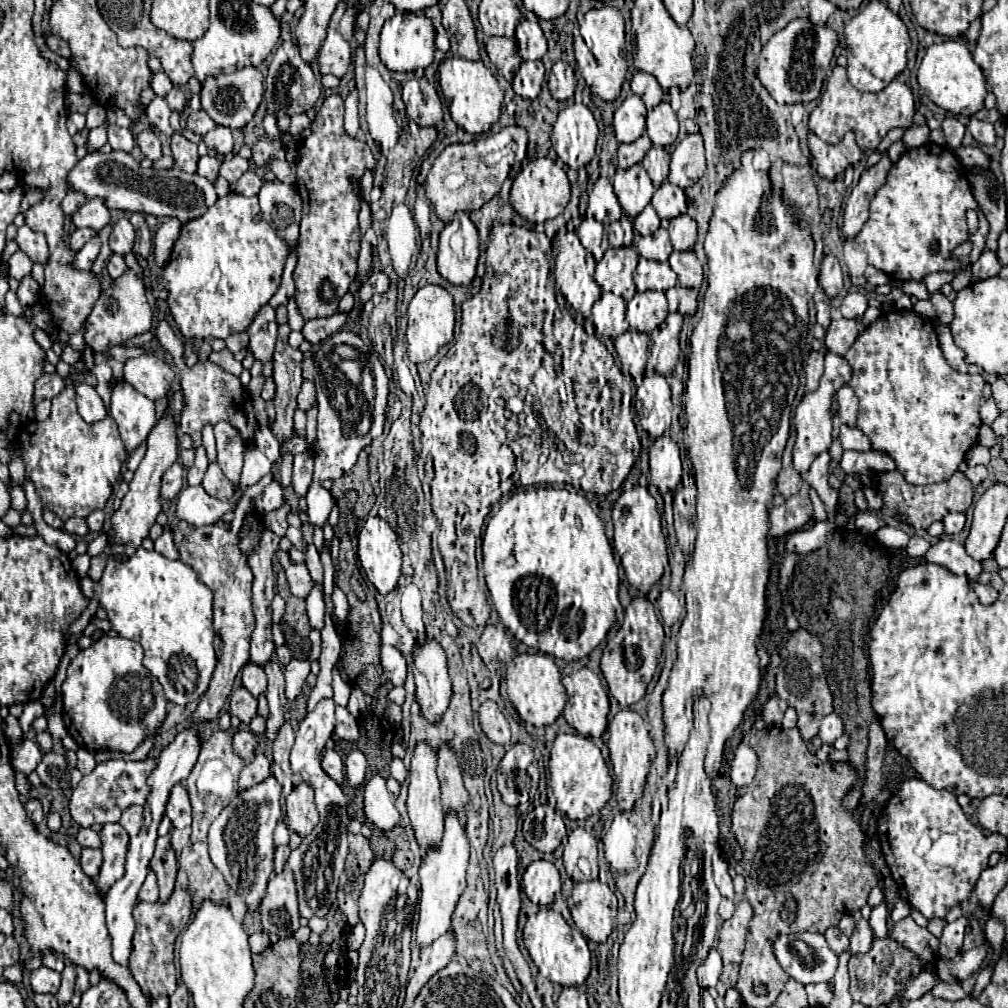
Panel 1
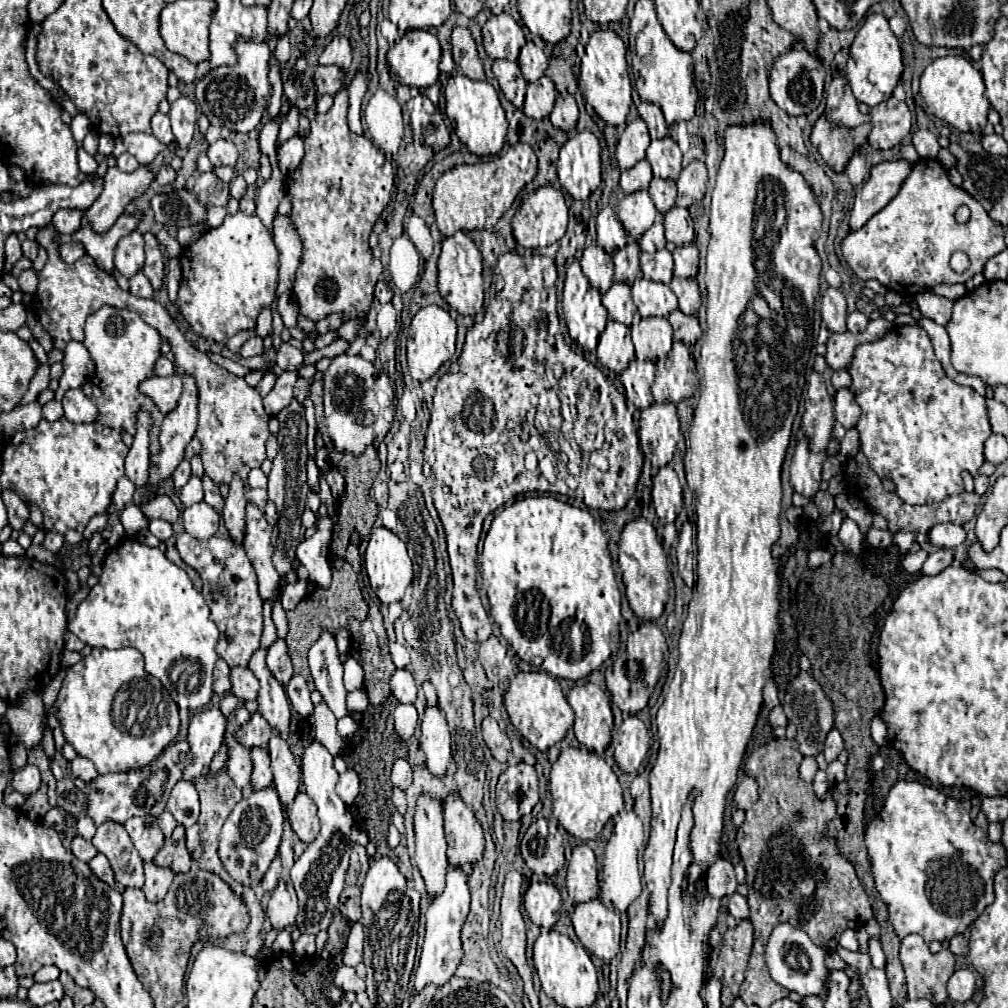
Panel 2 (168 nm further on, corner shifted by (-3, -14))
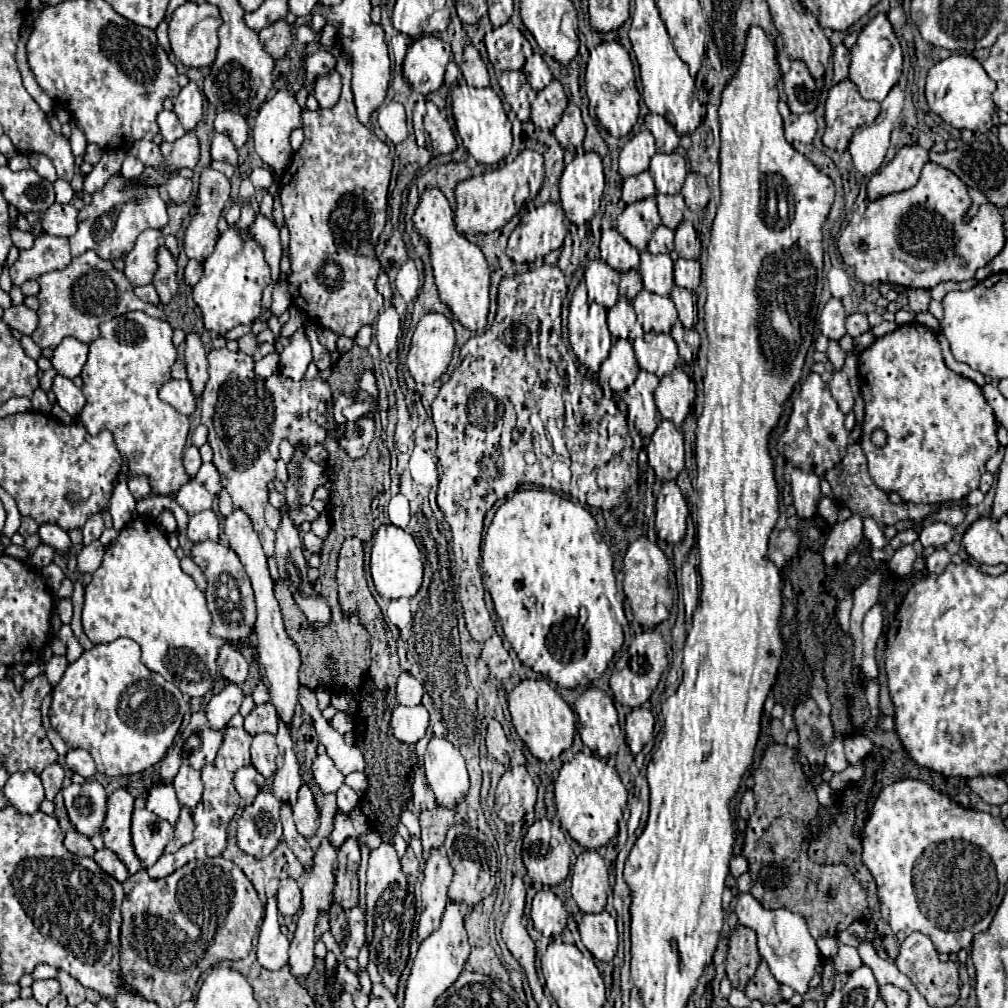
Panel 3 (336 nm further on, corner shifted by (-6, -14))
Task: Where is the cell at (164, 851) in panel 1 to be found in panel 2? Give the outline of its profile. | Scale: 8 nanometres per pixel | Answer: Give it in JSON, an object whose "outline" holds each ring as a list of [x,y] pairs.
{"outline":[[[177,824],[171,838],[165,840],[165,846],[157,852],[153,862],[159,866],[169,866],[175,874],[187,872],[191,868],[191,856],[185,846],[185,828],[181,824]]]}

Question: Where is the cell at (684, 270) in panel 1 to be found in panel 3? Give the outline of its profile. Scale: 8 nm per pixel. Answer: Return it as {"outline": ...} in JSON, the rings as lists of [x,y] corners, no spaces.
{"outline":[[[674,286],[670,292],[670,298],[674,300],[674,304],[678,308],[678,318],[684,324],[684,328],[692,328],[696,322],[696,300],[698,300],[696,294],[686,288]]]}

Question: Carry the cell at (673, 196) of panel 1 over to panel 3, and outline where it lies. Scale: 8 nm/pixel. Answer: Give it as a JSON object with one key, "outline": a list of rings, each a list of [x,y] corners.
{"outline":[[[686,218],[680,222],[680,226],[674,230],[674,250],[682,258],[700,258],[700,238],[692,226],[692,222]]]}

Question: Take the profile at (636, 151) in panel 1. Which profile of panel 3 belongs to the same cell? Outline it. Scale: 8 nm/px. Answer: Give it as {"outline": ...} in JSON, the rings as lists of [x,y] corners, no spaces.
{"outline":[[[648,170],[636,174],[636,176],[630,176],[624,180],[624,186],[622,186],[622,200],[626,204],[632,204],[636,200],[642,200],[642,198],[650,198],[656,194],[656,188],[652,184],[652,176]]]}

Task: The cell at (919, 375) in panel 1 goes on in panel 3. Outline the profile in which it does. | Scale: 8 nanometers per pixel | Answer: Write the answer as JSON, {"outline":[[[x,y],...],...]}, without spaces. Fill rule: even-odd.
{"outline":[[[910,322],[898,326],[888,336],[876,338],[872,346],[858,354],[858,380],[866,404],[860,444],[868,458],[868,472],[878,488],[884,492],[896,492],[904,502],[924,504],[954,502],[978,488],[980,476],[986,472],[986,460],[998,452],[994,412],[986,404],[980,386],[944,366],[940,344],[930,328]],[[876,428],[886,430],[888,434],[884,448],[876,448],[870,442]]]}

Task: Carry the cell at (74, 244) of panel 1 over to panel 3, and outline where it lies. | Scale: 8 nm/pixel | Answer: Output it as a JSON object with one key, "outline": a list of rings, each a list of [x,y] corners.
{"outline":[[[40,234],[30,250],[22,250],[20,258],[10,266],[10,278],[14,286],[22,286],[26,280],[38,278],[52,270],[64,270],[70,264],[68,238]]]}

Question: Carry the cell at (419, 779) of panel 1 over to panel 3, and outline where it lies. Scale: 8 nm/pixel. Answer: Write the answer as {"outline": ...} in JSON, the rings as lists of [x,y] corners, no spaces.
{"outline":[[[432,848],[430,858],[426,860],[424,880],[422,880],[422,912],[418,922],[418,936],[424,938],[432,934],[444,912],[448,900],[448,886],[452,880],[450,858],[442,848]]]}

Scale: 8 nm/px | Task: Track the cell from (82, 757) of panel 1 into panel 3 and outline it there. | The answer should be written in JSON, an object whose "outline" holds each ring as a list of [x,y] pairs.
{"outline":[[[70,750],[66,754],[66,764],[72,772],[78,772],[84,778],[92,778],[96,774],[96,764],[86,750]]]}

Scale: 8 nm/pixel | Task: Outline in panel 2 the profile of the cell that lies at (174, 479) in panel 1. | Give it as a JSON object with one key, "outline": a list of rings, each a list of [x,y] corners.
{"outline":[[[183,458],[183,462],[175,468],[175,472],[173,472],[173,482],[175,482],[175,488],[177,490],[181,490],[185,484],[187,484],[187,480],[191,478],[191,466],[189,466],[189,460],[187,458]]]}

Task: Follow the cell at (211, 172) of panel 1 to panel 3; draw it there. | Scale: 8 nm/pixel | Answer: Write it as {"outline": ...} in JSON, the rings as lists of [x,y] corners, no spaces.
{"outline":[[[204,168],[198,188],[196,214],[190,216],[188,228],[184,230],[184,252],[188,258],[202,262],[218,240],[218,218],[230,198],[230,182],[224,174]]]}

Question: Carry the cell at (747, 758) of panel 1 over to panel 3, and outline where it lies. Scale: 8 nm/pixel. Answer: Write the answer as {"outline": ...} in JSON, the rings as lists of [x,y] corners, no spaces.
{"outline":[[[746,790],[742,800],[740,800],[740,816],[746,820],[756,808],[756,800],[754,800],[754,792],[752,790]]]}

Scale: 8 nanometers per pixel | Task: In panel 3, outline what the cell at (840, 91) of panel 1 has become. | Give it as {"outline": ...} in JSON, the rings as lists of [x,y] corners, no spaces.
{"outline":[[[840,44],[834,50],[834,80],[832,80],[832,84],[840,84],[840,82],[848,80],[848,66],[850,66],[848,48],[844,44]]]}

